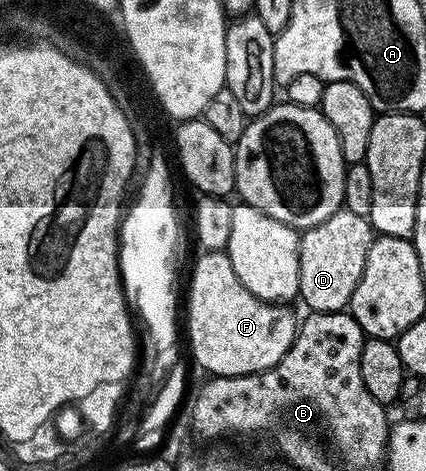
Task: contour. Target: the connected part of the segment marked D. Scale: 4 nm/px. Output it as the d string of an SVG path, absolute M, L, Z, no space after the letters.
M341 209L321 225L313 225L299 236L299 294L311 311L342 311L350 304L353 289L365 273L365 257L373 238L371 220L366 215Z

